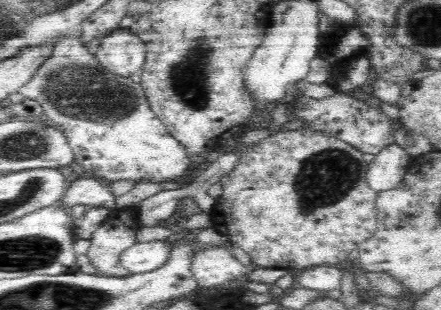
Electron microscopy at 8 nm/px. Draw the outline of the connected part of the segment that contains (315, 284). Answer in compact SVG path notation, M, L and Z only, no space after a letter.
M315 266L296 273L298 285L304 289L314 289L319 294L325 294L334 289L341 289L342 271L339 266Z

